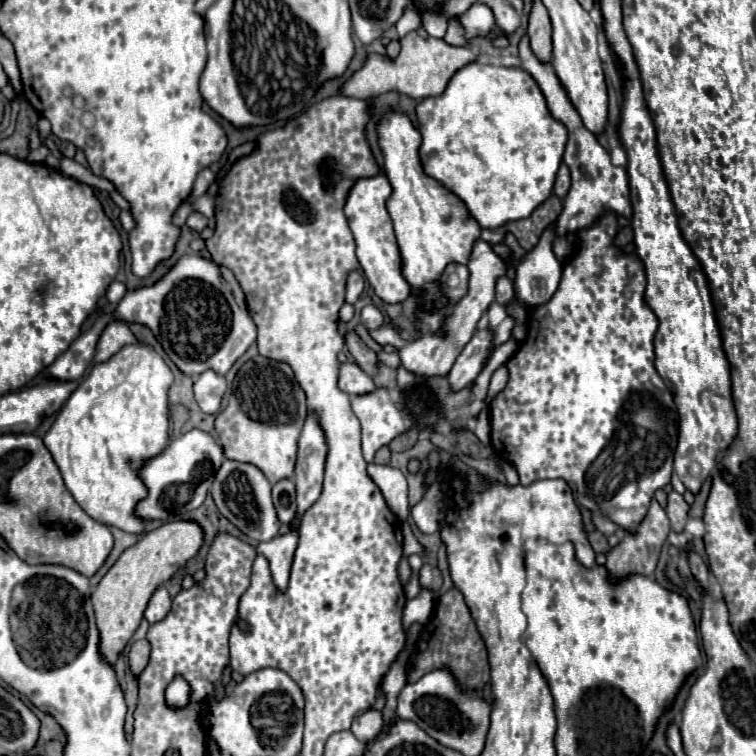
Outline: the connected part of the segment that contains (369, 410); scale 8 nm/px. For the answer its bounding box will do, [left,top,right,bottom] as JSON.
[351,387,412,461]

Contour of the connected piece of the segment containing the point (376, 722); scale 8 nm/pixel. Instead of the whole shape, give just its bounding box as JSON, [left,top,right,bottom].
[351,709,383,743]

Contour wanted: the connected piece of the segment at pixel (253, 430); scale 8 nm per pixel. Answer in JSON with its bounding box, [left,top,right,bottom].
[215,357,307,483]

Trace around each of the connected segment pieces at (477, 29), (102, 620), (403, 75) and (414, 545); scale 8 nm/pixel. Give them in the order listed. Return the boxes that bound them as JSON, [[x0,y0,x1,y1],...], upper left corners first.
[[457,3,495,39],[91,521,203,667],[339,27,477,99],[401,522,423,555]]

